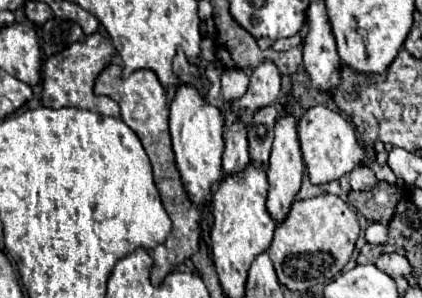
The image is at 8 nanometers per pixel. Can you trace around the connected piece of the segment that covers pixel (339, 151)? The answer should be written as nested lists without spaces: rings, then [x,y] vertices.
[[[317,105],[305,111],[305,115],[297,125],[297,133],[301,141],[303,161],[307,165],[313,185],[325,185],[341,179],[343,175],[351,173],[357,165],[361,165],[363,159],[367,157],[365,149],[357,141],[357,133],[351,127],[351,123],[345,117],[341,117],[337,111],[331,111],[323,105]]]

